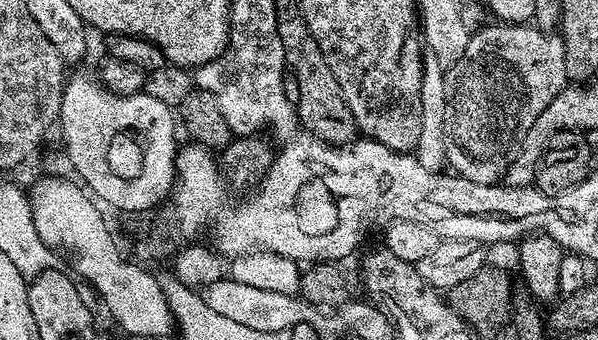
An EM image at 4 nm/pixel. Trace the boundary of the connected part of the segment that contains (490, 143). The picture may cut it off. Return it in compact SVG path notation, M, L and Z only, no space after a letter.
M491 22L482 27L478 32L472 35L469 46L465 50L465 54L459 61L450 65L449 75L447 76L447 117L445 118L445 134L447 135L447 162L448 165L458 175L463 176L466 180L472 180L478 184L494 184L502 181L507 172L507 168L514 162L515 155L518 154L522 140L529 128L533 126L533 122L537 121L537 116L551 102L563 88L569 84L569 69L565 62L565 46L563 45L563 37L559 34L551 32L543 32L540 28L532 26L530 23L525 24L504 24L502 22Z

